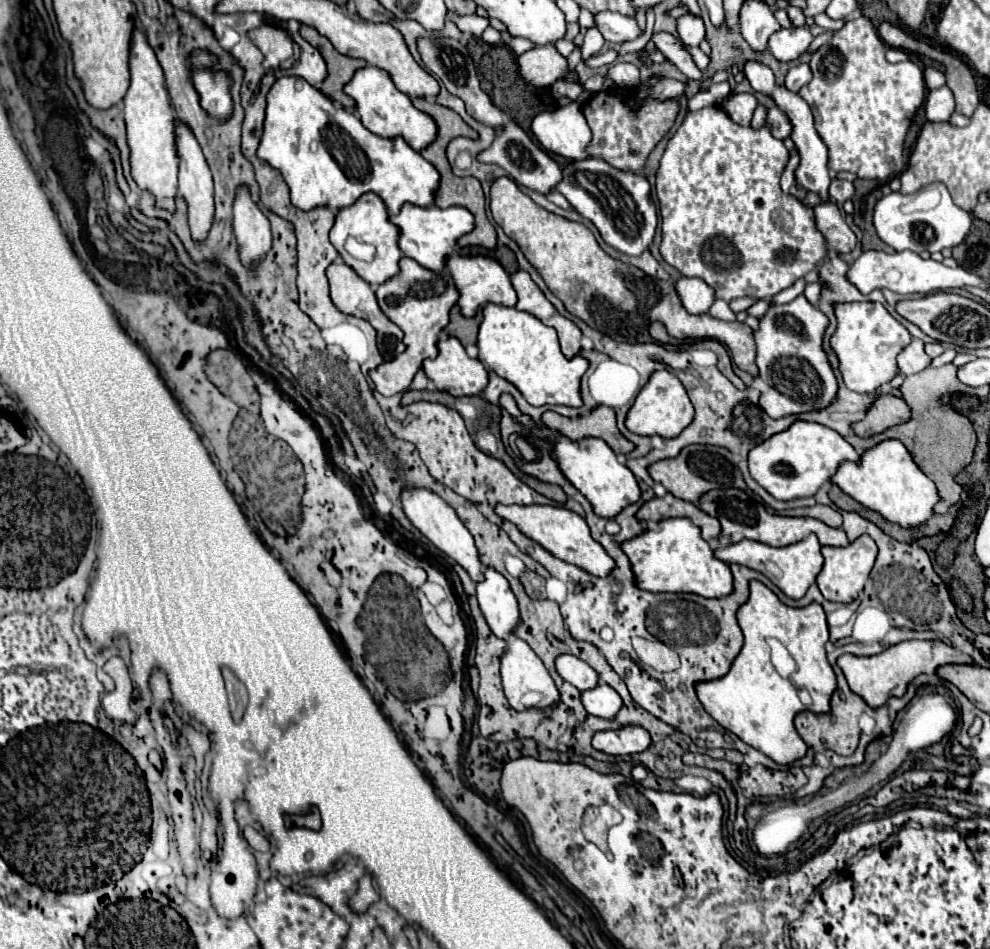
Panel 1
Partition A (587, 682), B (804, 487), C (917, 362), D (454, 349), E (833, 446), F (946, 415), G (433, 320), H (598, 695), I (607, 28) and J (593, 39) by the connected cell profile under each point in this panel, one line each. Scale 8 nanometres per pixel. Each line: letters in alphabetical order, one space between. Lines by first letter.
A
B E
C
D
F
G
H
I
J

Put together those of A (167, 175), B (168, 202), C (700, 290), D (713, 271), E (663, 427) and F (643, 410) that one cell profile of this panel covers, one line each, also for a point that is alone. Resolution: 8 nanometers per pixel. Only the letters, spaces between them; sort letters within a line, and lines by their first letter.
A B
C
D
E F

